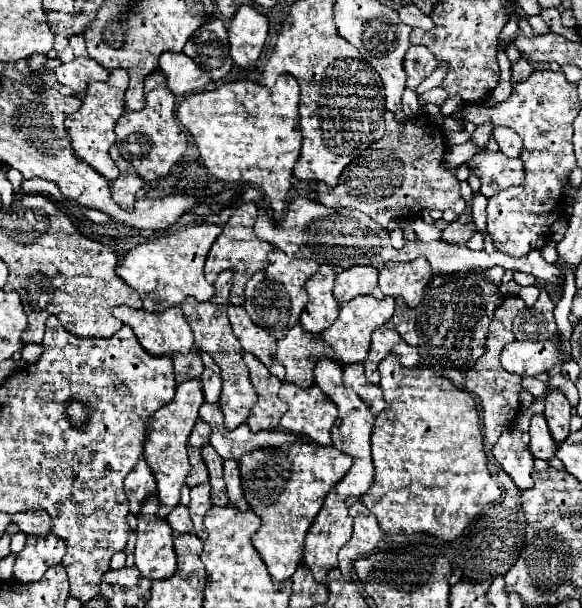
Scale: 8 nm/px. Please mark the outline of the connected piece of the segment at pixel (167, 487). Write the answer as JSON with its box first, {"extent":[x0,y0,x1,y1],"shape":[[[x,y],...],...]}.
{"extent":[144,379,204,519],"shape":[[[198,379],[180,383],[176,387],[174,399],[168,405],[154,411],[148,421],[148,433],[144,439],[144,459],[156,479],[158,503],[160,503],[158,517],[162,517],[162,519],[166,519],[170,509],[174,509],[180,503],[180,489],[184,487],[184,479],[190,473],[186,443],[188,443],[190,431],[198,419],[198,407],[202,405],[202,401],[204,401],[204,393],[202,393],[202,383]]]}

